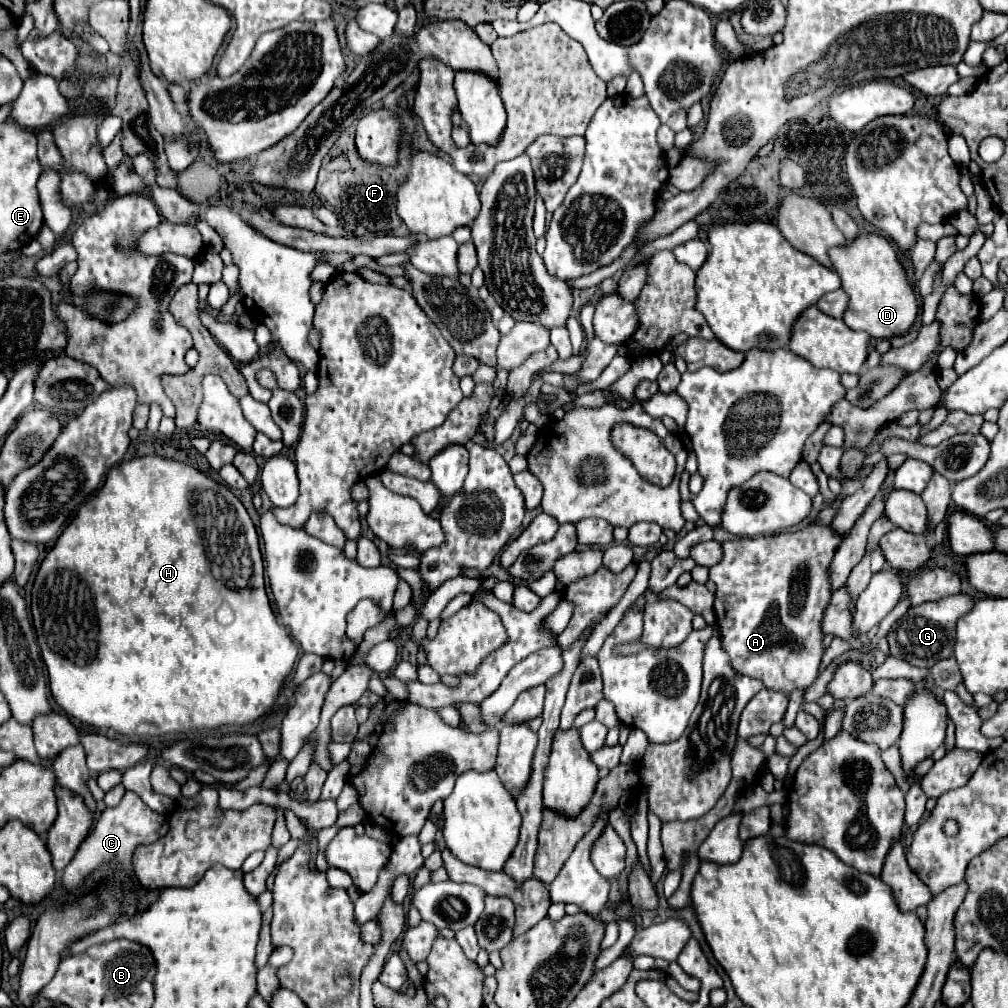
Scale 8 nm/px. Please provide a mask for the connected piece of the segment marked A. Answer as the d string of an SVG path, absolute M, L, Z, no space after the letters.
M804 526L792 532L774 532L756 538L722 542L722 560L710 568L710 580L716 584L716 624L722 634L724 650L738 674L758 678L768 690L790 694L796 688L808 688L818 678L822 648L822 612L830 602L828 566L842 538L830 526Z

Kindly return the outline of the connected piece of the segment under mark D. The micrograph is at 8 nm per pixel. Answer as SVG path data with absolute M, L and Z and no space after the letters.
M860 234L854 242L848 242L846 248L832 248L830 260L842 280L842 290L850 296L850 306L842 320L852 330L864 330L872 338L894 338L914 326L918 300L896 250L884 236Z

